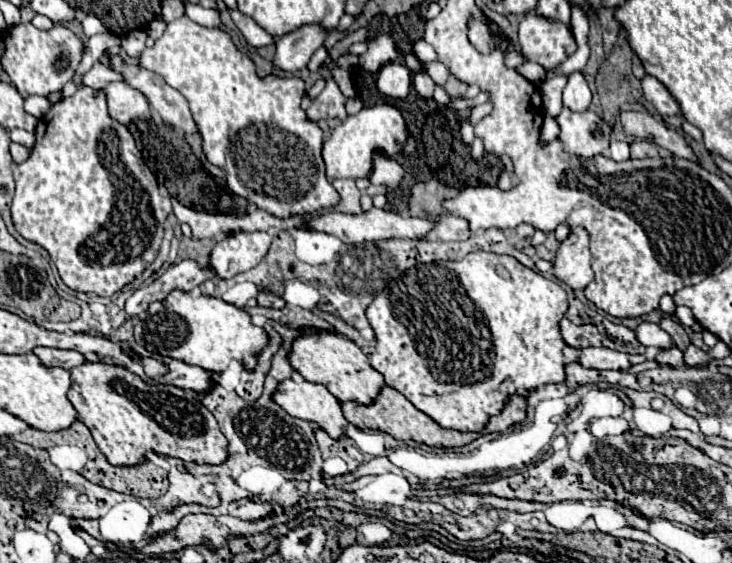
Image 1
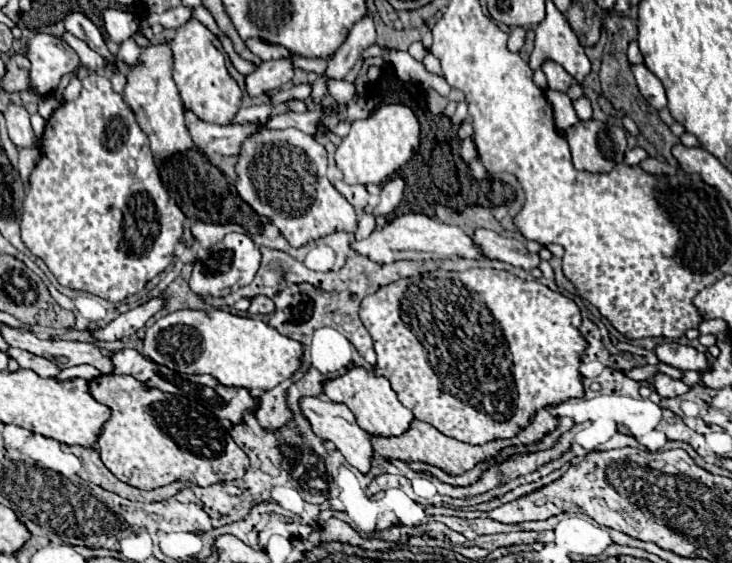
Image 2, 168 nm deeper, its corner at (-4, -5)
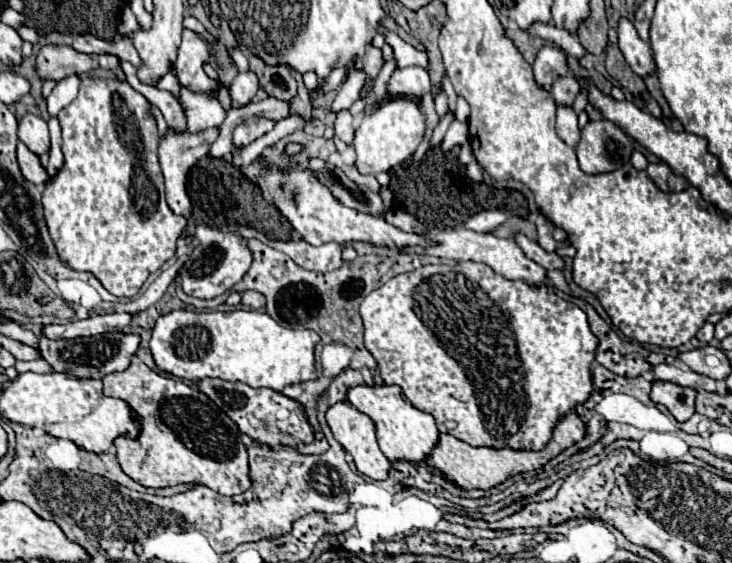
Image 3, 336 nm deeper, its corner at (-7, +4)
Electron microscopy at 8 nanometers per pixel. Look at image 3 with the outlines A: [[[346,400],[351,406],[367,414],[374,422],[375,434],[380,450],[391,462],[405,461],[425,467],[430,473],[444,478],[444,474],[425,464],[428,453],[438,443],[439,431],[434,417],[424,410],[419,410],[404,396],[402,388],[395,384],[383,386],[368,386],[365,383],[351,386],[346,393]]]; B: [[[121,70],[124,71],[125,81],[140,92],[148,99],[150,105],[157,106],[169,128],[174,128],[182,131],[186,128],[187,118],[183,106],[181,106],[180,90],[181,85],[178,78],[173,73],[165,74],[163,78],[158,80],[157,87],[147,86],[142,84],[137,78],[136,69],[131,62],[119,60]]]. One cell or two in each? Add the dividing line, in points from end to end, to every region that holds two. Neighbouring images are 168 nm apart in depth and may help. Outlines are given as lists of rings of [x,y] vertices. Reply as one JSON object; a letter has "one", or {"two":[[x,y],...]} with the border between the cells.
{"A":"one","B":{"two":[[157,87],[159,86],[169,91],[180,101]]}}

